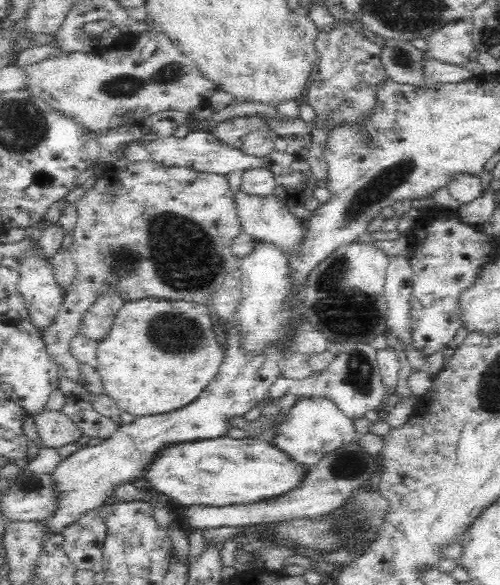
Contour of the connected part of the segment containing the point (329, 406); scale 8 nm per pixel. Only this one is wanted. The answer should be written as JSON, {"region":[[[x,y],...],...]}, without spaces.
{"region":[[[305,397],[289,409],[286,419],[278,425],[272,444],[309,469],[318,465],[327,453],[354,441],[357,435],[359,433],[355,431],[352,419],[347,417],[334,401],[324,397]]]}

